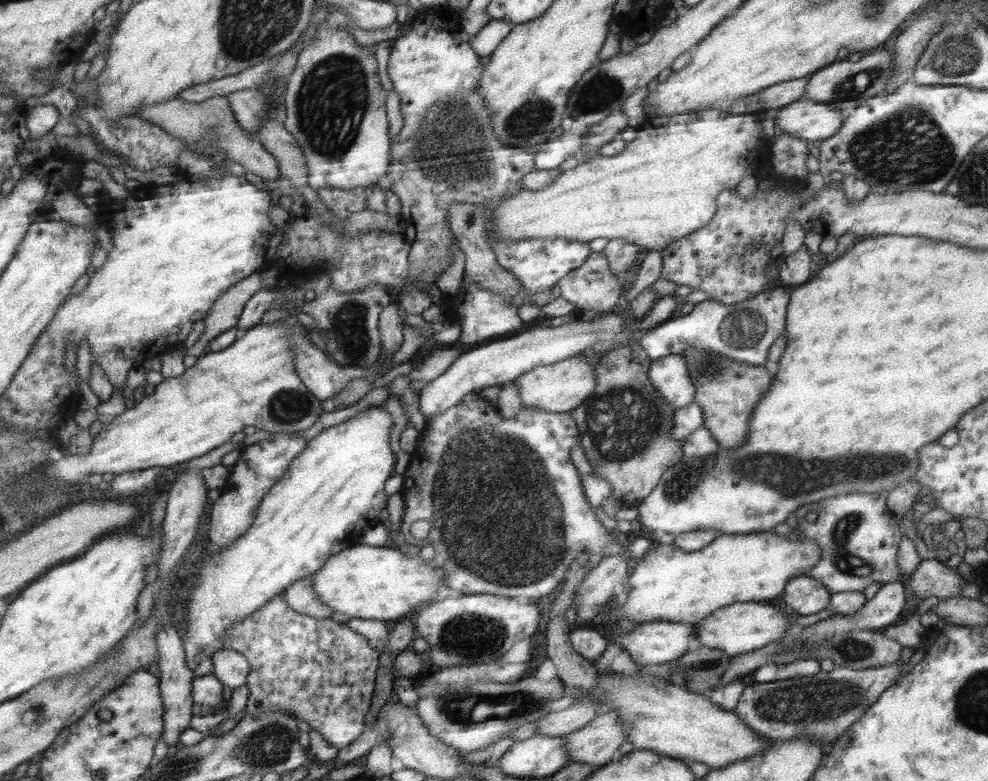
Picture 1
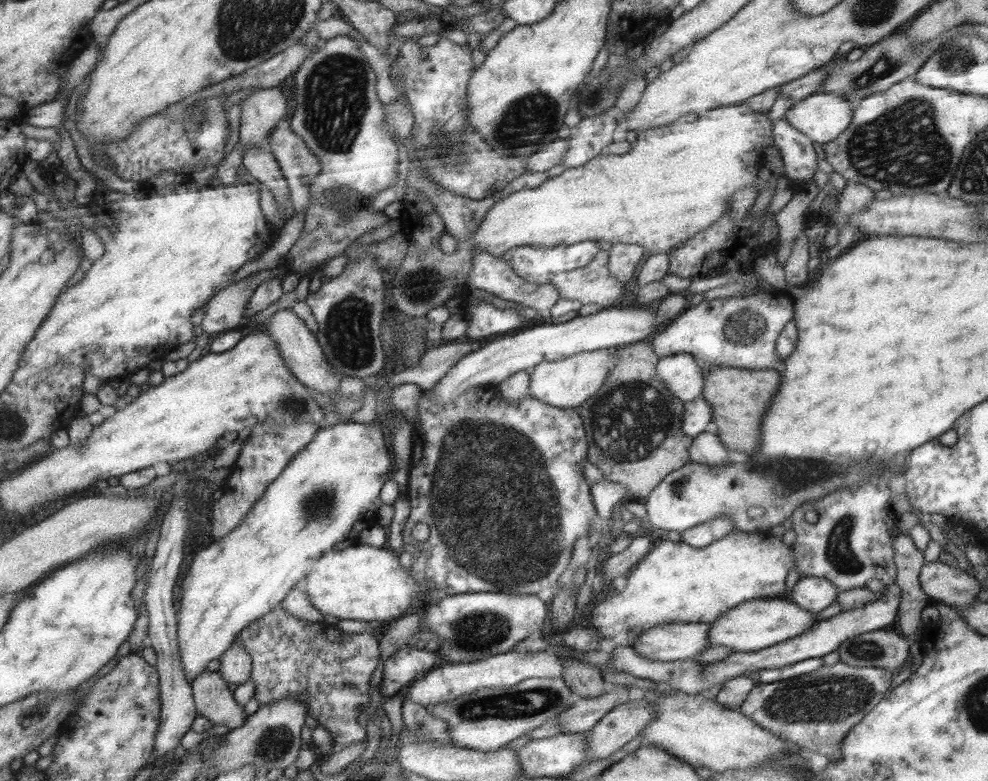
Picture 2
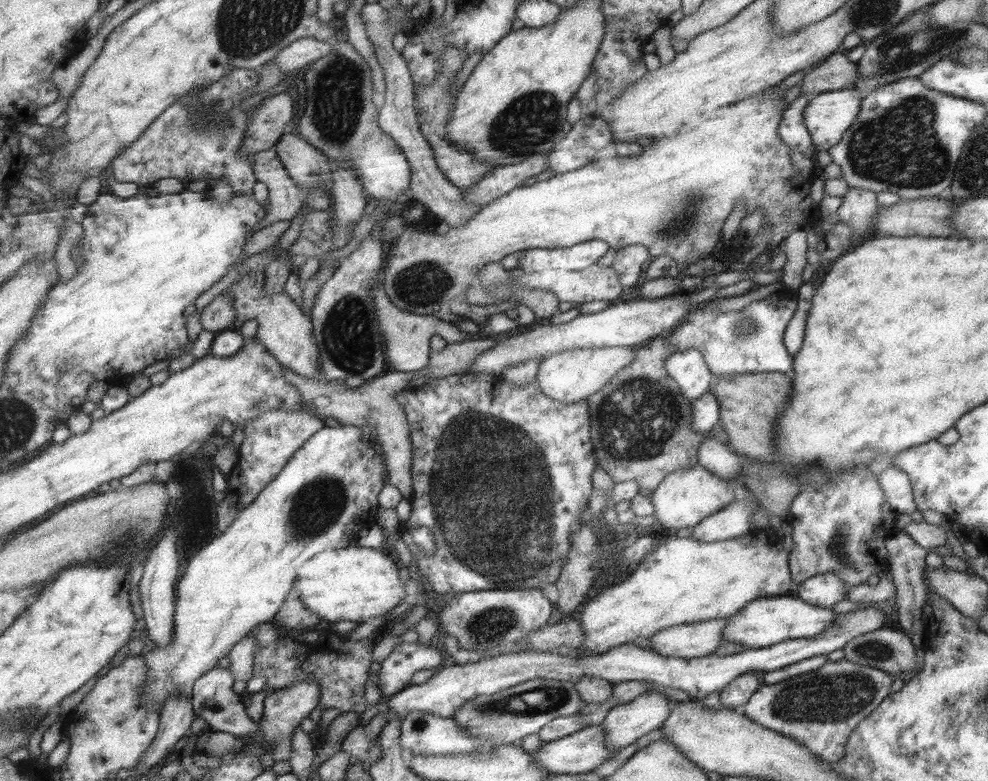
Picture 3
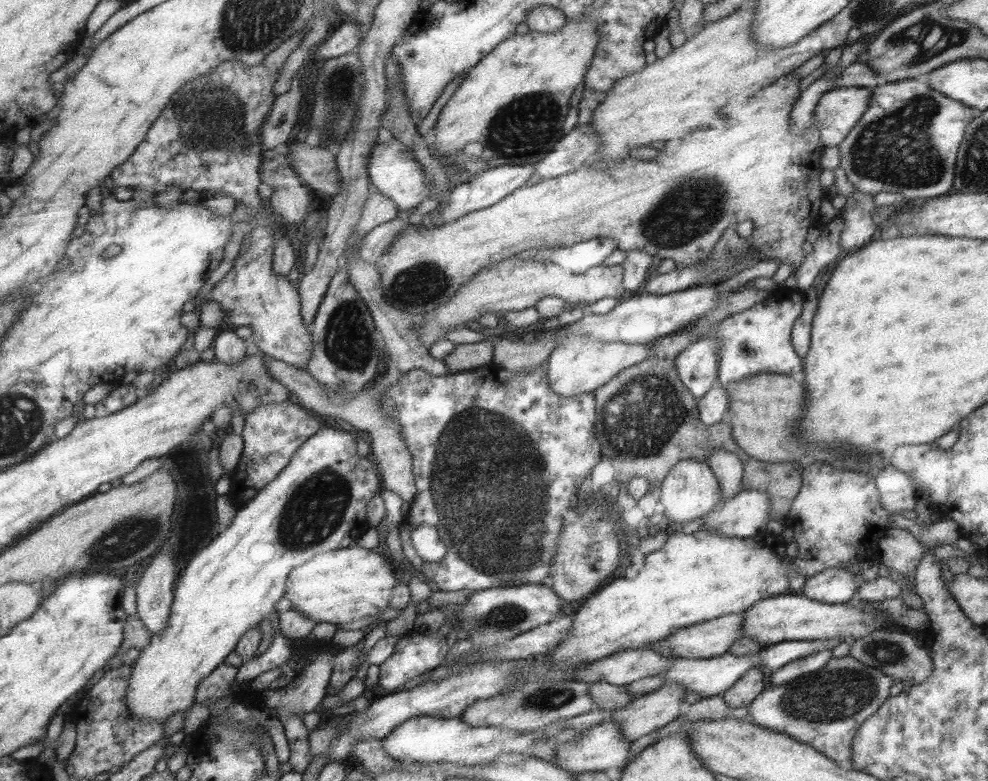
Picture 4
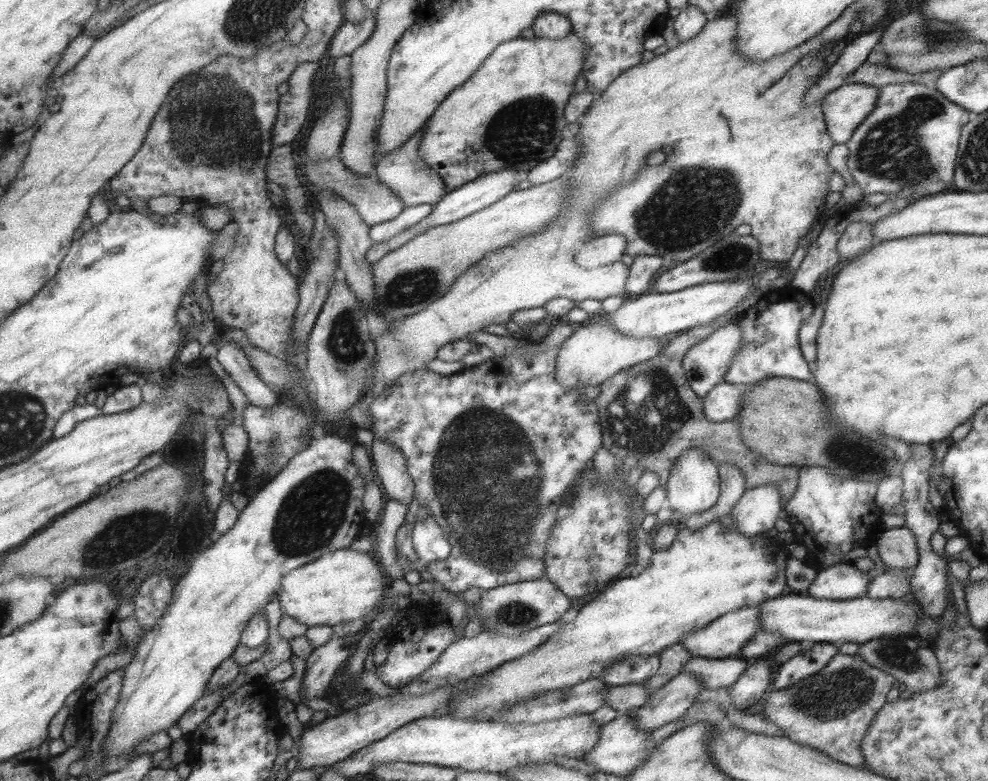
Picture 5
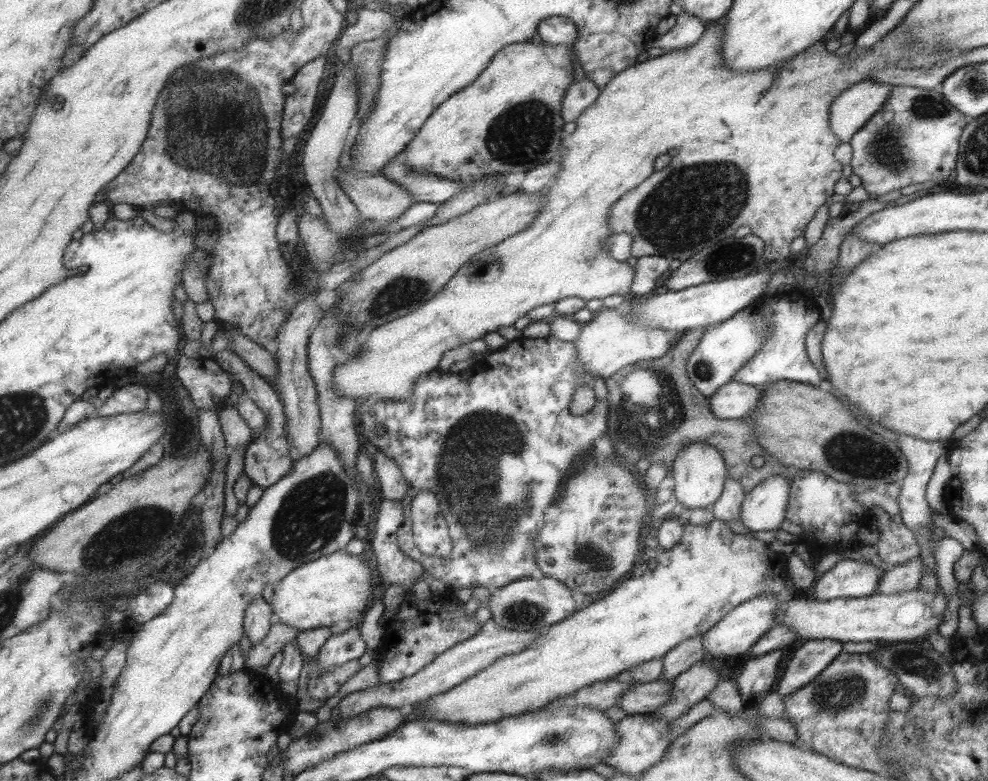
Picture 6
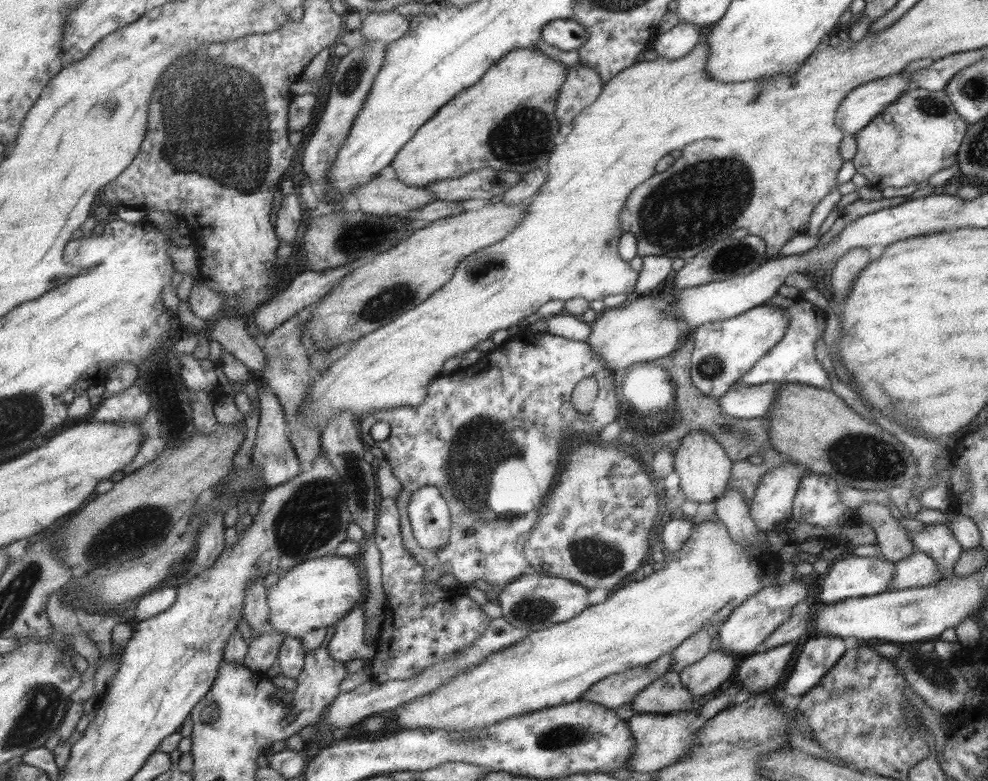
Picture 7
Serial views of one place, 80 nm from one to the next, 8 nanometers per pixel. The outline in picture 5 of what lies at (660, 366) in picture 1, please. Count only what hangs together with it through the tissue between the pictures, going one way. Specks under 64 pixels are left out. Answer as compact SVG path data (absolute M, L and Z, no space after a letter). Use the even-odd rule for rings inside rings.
M730 319L727 324L714 330L709 336L700 340L697 344L692 344L691 348L684 352L681 359L684 379L688 387L699 397L703 398L718 382L722 381L723 373L727 370L727 365L732 359L734 352L740 345L740 330L736 319Z

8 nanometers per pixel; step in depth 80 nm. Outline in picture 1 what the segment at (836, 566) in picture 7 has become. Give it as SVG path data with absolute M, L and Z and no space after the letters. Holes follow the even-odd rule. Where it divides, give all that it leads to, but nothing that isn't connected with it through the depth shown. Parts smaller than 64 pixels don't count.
M797 575L785 584L781 598L783 604L799 615L815 614L828 608L830 593L815 578Z

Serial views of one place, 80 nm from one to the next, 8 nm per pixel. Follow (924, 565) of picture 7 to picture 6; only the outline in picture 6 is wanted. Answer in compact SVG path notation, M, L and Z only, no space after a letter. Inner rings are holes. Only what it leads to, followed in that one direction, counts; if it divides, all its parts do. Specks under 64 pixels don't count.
M919 558L888 568L879 577L874 592L879 594L909 592L918 585L922 568L923 563Z

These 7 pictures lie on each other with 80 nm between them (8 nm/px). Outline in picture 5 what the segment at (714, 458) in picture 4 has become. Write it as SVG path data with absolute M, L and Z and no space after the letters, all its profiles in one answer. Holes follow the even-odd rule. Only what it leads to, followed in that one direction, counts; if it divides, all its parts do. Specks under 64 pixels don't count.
M719 463L716 465L716 474L720 493L713 508L720 517L729 514L746 489L743 473L733 463Z

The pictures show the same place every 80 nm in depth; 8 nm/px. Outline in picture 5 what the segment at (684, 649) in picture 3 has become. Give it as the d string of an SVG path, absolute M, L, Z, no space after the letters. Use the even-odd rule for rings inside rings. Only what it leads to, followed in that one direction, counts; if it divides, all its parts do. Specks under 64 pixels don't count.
M758 604L755 606L744 606L733 612L726 612L713 620L707 626L683 635L680 644L693 657L707 657L710 659L720 659L729 656L736 656L737 651L751 638L755 632L761 630L761 621L758 619Z

